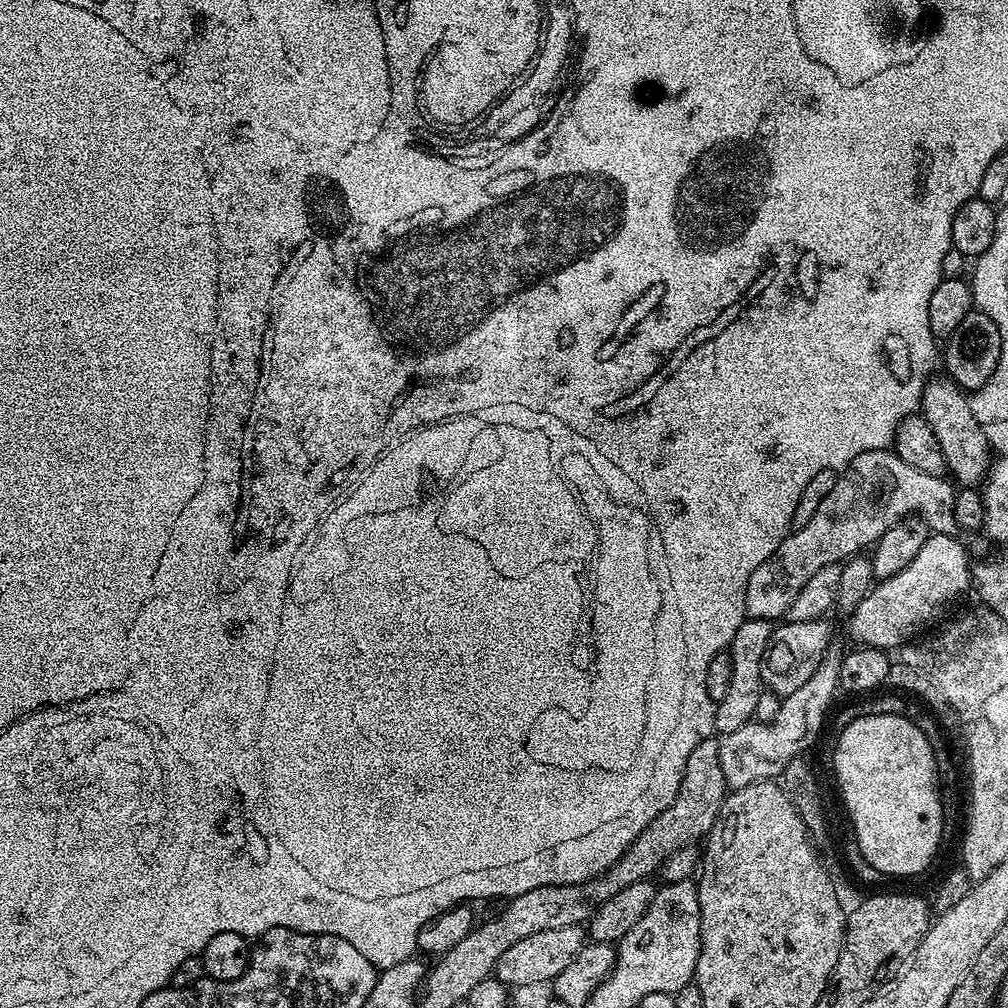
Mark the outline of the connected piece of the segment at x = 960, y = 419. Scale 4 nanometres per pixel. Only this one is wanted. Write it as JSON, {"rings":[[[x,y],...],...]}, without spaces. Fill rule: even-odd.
{"rings":[[[933,379],[924,389],[922,415],[938,440],[947,471],[952,472],[951,477],[961,487],[977,487],[988,475],[992,451],[982,426],[978,426],[978,418],[974,418],[974,410],[970,410],[968,396],[951,379],[943,379]]]}

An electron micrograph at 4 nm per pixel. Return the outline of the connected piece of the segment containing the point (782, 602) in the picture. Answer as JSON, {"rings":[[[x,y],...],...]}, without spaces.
{"rings":[[[892,450],[858,454],[858,458],[850,461],[848,467],[837,475],[834,490],[822,498],[818,510],[814,510],[814,518],[810,518],[806,526],[789,532],[778,550],[774,550],[774,554],[770,554],[770,558],[766,558],[766,562],[750,574],[750,582],[746,586],[745,613],[753,620],[773,622],[787,617],[790,606],[794,606],[794,600],[802,594],[818,570],[831,564],[839,565],[871,549],[882,534],[890,530],[890,526],[910,516],[919,514],[926,522],[929,533],[953,535],[957,531],[954,518],[957,489],[951,479],[944,479],[943,475],[914,469]]]}

